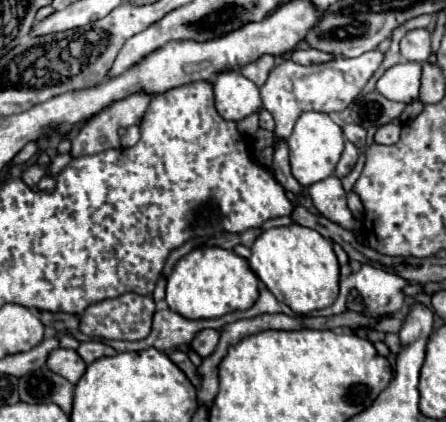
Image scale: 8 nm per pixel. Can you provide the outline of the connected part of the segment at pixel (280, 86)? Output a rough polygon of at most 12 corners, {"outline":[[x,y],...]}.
{"outline":[[382,50],[302,66],[276,64],[260,88],[276,138],[306,110],[342,112]]}

